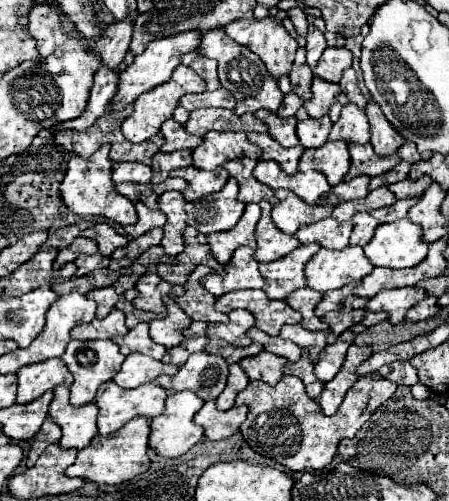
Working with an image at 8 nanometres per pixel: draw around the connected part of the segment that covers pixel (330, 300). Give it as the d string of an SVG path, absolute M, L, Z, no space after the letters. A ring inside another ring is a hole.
M357 283L345 285L345 287L337 289L337 291L327 291L327 293L323 295L323 301L317 305L317 315L323 317L323 315L329 313L329 311L351 311L351 309L363 309L363 307L367 305L369 299L353 295L355 285L357 285Z

